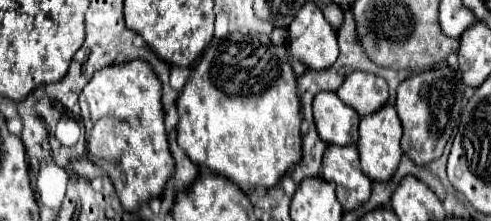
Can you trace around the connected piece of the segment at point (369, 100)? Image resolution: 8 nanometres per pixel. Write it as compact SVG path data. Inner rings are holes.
M353 72L337 90L337 94L347 106L353 106L361 116L369 116L377 112L389 100L387 82L371 72L369 74Z

